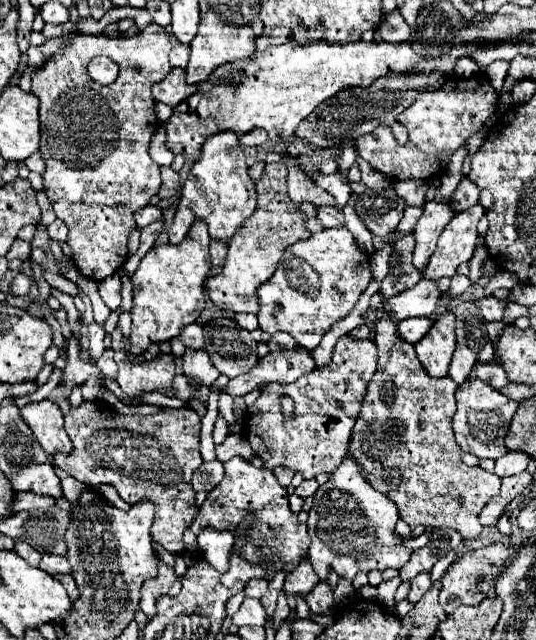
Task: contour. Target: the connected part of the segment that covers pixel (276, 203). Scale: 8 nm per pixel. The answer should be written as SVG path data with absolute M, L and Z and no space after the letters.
M265 163L261 179L255 181L255 189L255 213L245 221L243 229L235 233L235 237L229 241L229 251L221 273L207 281L209 297L219 309L253 315L259 313L257 289L271 279L283 251L289 245L311 237L311 233L305 229L305 213L299 209L297 203L287 197L287 167L283 163Z

